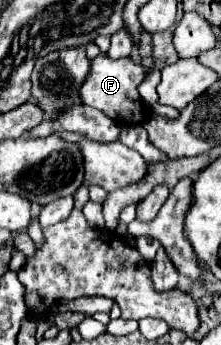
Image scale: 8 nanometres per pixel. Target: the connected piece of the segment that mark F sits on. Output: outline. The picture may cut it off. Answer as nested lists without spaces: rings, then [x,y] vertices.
[[[101,54],[91,62],[89,78],[81,86],[83,104],[101,110],[105,116],[115,120],[117,124],[143,124],[143,120],[147,118],[147,106],[143,104],[137,86],[147,78],[147,74],[151,70],[153,70],[153,66],[133,62],[131,58],[111,60],[109,56]]]

